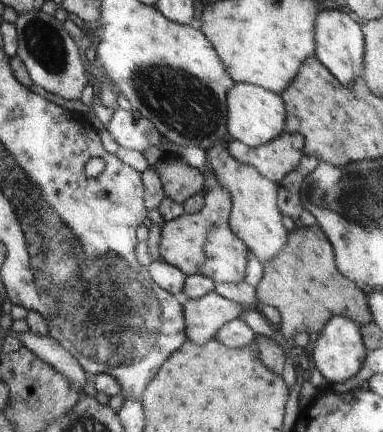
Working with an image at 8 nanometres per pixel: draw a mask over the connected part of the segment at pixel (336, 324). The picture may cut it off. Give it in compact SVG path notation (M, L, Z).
M335 316L319 334L319 339L315 342L312 352L311 363L332 386L334 384L343 384L355 378L355 375L359 373L363 366L367 353L359 328L355 327L355 323L349 321L347 317Z

